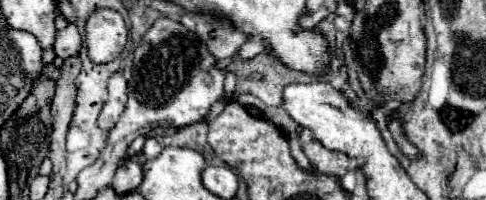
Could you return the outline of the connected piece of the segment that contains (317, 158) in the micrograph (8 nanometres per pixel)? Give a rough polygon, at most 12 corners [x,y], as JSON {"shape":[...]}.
{"shape":[[306,130],[300,146],[316,172],[344,178],[350,158],[324,148]]}

